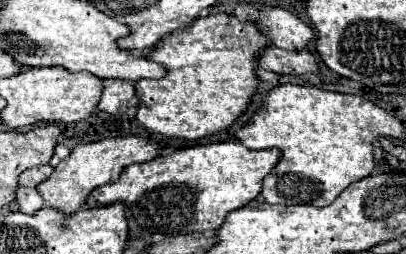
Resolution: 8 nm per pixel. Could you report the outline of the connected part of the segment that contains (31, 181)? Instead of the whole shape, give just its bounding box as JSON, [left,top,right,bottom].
[19,165,53,187]

